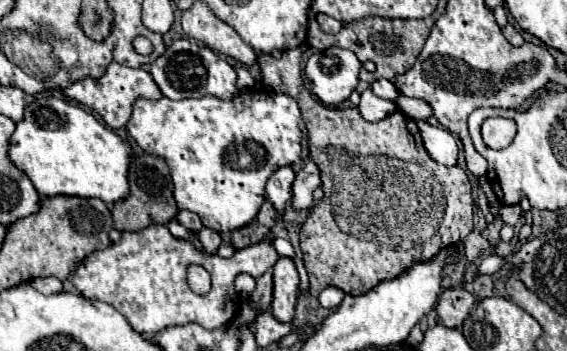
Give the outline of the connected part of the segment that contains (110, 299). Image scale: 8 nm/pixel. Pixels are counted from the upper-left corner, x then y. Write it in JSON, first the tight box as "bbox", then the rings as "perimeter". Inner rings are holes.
{"bbox":[72,224,278,334],"perimeter":[[[152,224],[140,232],[124,232],[118,244],[106,250],[92,252],[76,270],[72,282],[76,290],[88,300],[100,300],[114,306],[138,334],[156,334],[168,326],[182,326],[196,322],[206,330],[214,330],[236,316],[238,296],[234,280],[238,274],[262,276],[278,262],[278,252],[272,240],[252,244],[236,250],[232,258],[218,258],[202,254],[198,248],[184,240],[176,240],[166,226]],[[190,264],[202,264],[210,278],[212,290],[204,296],[194,294],[186,282],[186,270]]]}

